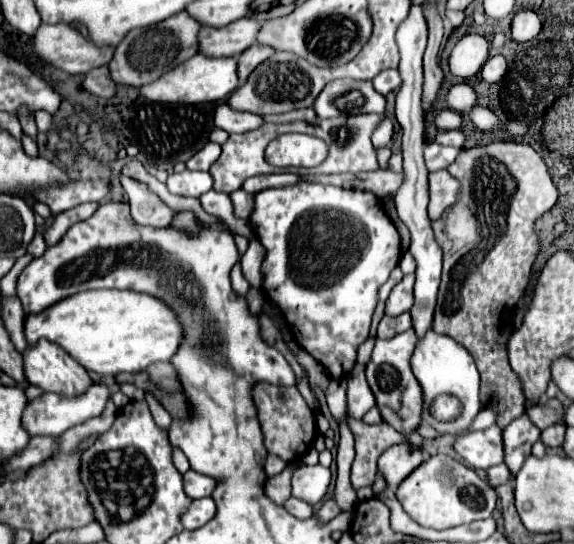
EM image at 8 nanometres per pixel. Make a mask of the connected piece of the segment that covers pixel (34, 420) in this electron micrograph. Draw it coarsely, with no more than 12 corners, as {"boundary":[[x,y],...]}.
{"boundary":[[103,384],[83,396],[47,392],[27,402],[29,436],[59,436],[97,416],[109,400]]}

